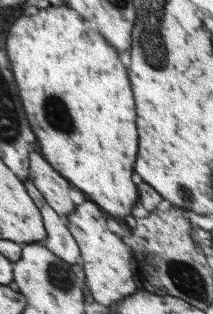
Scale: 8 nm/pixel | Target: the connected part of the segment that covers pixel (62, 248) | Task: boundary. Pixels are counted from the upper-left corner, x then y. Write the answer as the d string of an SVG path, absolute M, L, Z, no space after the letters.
M27 181L27 187L31 187L31 195L35 195L35 201L42 208L48 229L47 239L41 242L51 248L59 257L67 260L67 263L81 261L81 252L76 239L69 231L66 219L49 203L46 195L37 189L35 181Z

